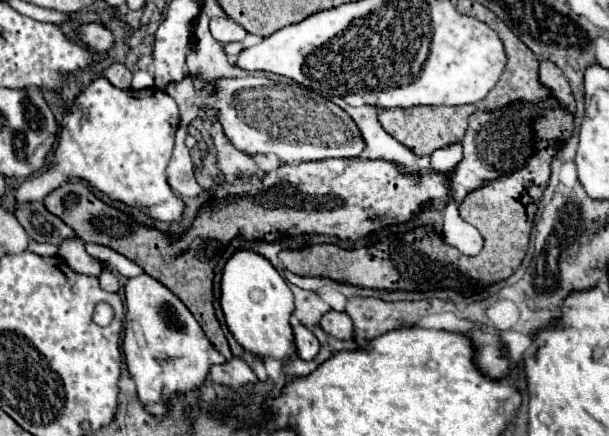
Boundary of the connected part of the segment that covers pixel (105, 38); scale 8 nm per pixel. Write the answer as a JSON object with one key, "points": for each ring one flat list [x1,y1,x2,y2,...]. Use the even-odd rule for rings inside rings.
{"points":[[81,23,75,33,77,33,79,41,87,49,91,49,93,53,109,51,115,45,113,31,107,25,103,25,103,23]]}

